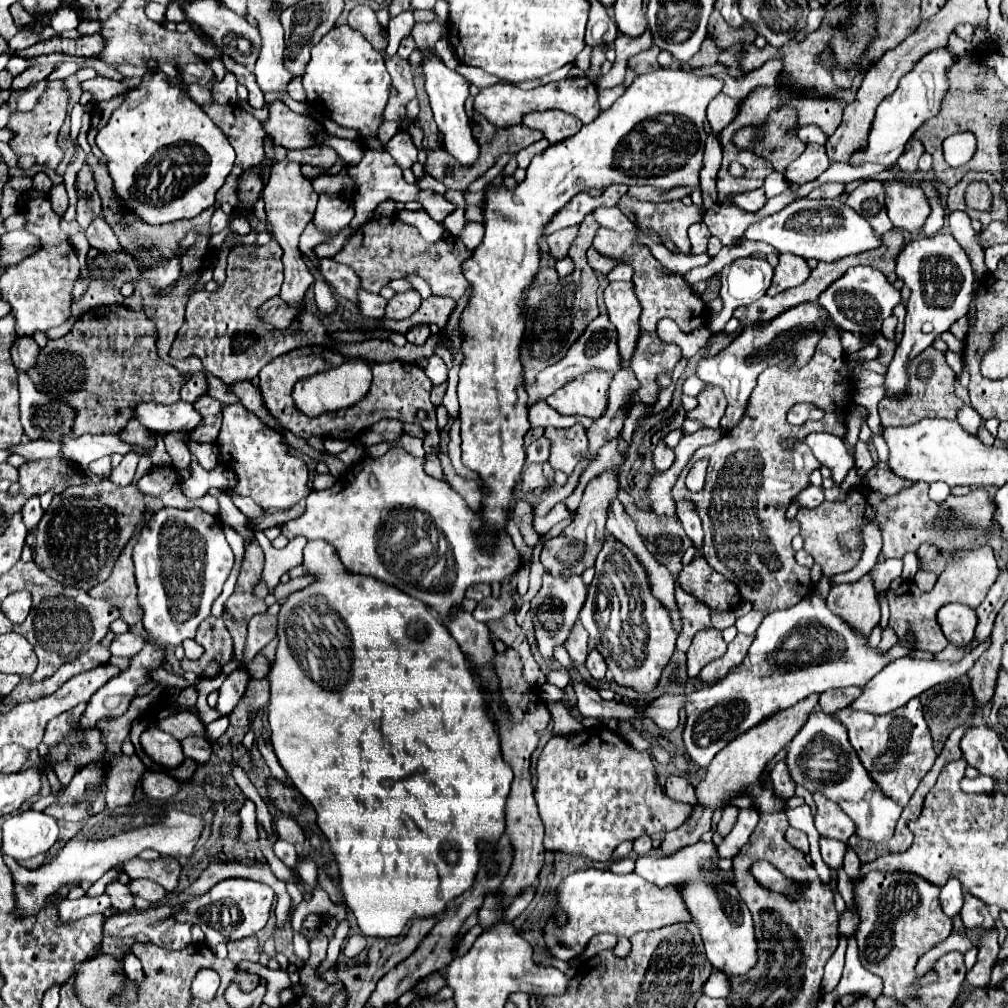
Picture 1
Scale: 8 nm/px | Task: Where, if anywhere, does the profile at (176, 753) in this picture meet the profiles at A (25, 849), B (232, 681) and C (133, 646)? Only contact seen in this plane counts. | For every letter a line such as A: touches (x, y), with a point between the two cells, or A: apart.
A: apart
B: apart
C: apart

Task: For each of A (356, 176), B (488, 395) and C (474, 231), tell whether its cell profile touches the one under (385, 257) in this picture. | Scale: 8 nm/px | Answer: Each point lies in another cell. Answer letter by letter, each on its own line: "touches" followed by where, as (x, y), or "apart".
A: touches (364, 222)
B: touches (463, 271)
C: touches (464, 244)

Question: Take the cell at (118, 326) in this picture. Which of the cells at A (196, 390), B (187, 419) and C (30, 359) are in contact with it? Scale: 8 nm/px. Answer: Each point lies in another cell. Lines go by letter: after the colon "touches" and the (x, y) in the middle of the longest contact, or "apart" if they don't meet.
A: touches (179, 390)
B: touches (155, 402)
C: touches (36, 362)

